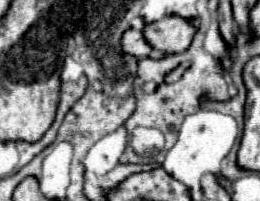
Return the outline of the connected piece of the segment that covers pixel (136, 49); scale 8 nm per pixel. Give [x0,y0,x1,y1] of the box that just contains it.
[122,18,152,58]

